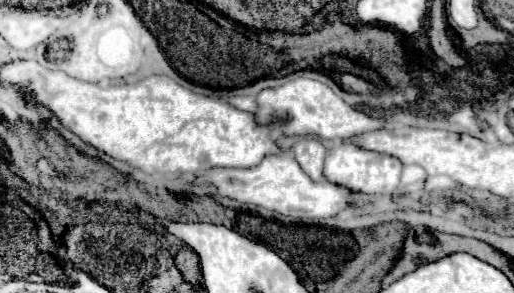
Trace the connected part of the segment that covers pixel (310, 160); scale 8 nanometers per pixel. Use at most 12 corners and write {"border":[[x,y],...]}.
{"border":[[305,137],[291,151],[313,181],[321,181],[325,145]]}

